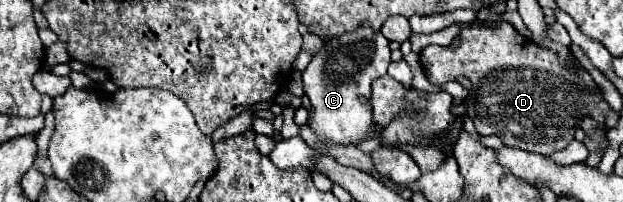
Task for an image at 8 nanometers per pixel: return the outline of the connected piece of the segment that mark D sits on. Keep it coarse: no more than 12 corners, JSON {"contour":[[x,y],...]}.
{"contour":[[511,23],[427,45],[433,85],[467,77],[475,129],[529,153],[575,139],[603,99],[575,57]]}

